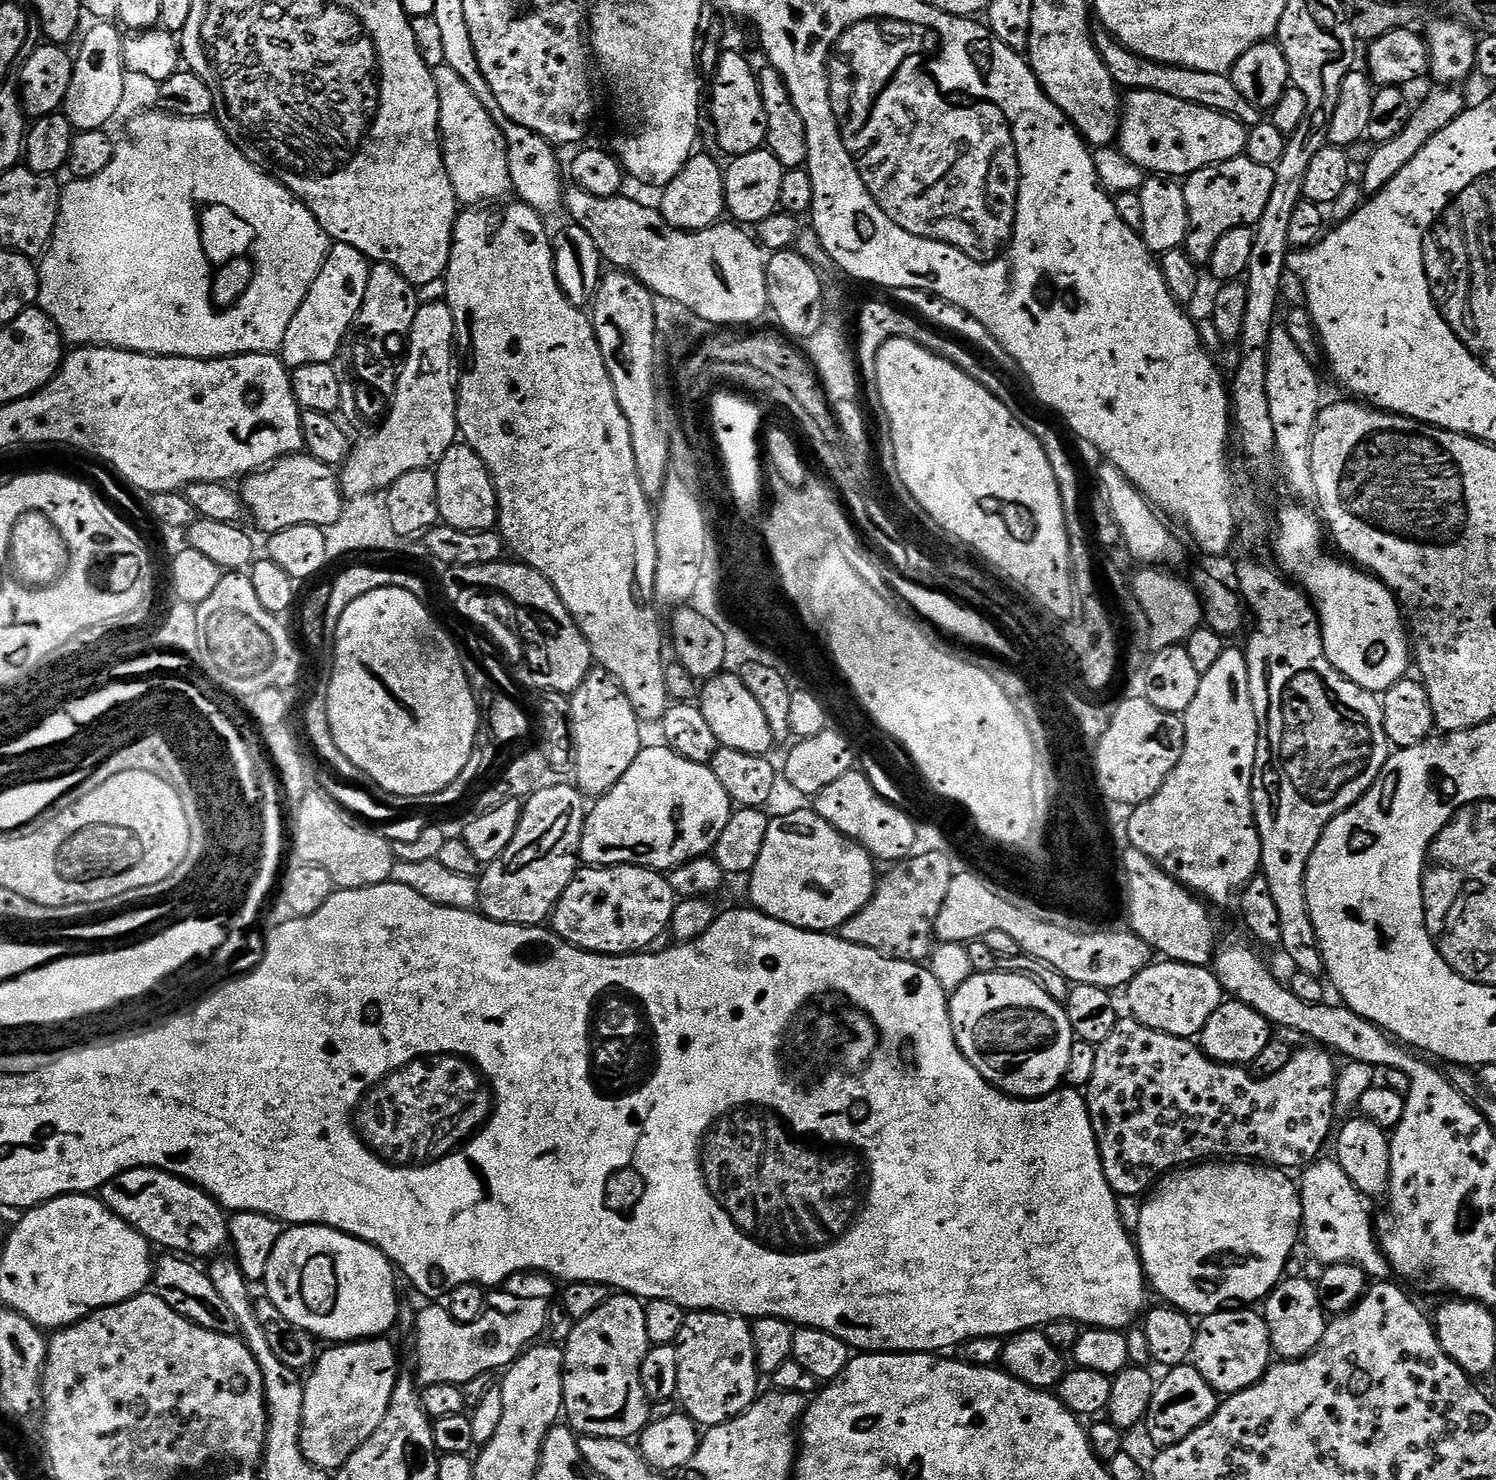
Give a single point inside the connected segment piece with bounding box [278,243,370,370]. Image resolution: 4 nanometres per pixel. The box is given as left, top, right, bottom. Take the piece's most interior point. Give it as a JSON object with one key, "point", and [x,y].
{"point":[316,333]}

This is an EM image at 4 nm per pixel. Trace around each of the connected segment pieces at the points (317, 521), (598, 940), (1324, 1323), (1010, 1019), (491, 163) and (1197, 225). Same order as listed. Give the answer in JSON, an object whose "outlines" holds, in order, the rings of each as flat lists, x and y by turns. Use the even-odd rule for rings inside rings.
{"outlines":[[[297,454,284,456,267,468,243,477,238,495,244,501,247,515,264,531,271,534,286,530,286,526,318,526,329,528,338,518,346,497,340,491,340,481,333,465,318,462,313,456]],[[633,864,610,868,584,866,566,886,550,917,551,931,583,952,627,956,648,949,650,942,669,931,678,897,667,875]],[[1302,1277,1285,1278,1263,1301,1262,1315,1272,1343,1272,1351,1281,1361,1306,1358,1322,1342,1330,1323,1329,1313,1320,1299,1320,1289]],[[976,972,950,994,948,1013,960,1052,987,1080,1013,1098,1038,1100,1064,1084,1074,1039,1065,1005,1054,1002,1038,982,1018,974]],[[446,66,434,72,436,89,440,99,440,138,444,150,444,165,454,186,457,201,464,206,484,206,489,202,500,202,504,195,512,192,510,166,506,162,506,142,494,118,478,102,454,70]],[[1246,154,1235,156,1214,166,1206,166,1183,181,1186,210,1188,211,1188,233,1184,239,1184,251,1198,266,1207,265,1212,257,1218,238,1235,228,1255,226,1270,202,1274,190,1276,173,1266,166,1258,166]]]}

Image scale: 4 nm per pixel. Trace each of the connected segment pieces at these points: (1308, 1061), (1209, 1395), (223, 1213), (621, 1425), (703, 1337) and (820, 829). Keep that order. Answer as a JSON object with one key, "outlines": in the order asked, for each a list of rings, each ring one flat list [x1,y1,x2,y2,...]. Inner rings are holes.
{"outlines":[[[1131,1018,1117,1019,1110,1038,1096,1049,1094,1078,1086,1089,1106,1182,1117,1197,1143,1197,1169,1172,1213,1158,1239,1158,1281,1170,1308,1168,1321,1159,1320,1151,1337,1123,1338,1064,1332,1059,1333,1053,1323,1047,1304,1046,1293,1051,1290,1062,1278,1073,1257,1079,1247,1067,1212,1060,1195,1039,1171,1036]],[[1187,1362,1168,1368,1163,1374,1165,1376,1159,1377,1154,1390,1154,1402,1150,1402,1146,1421,1148,1436,1156,1443,1157,1449,1174,1446,1182,1442,1182,1438,1194,1434,1194,1430,1205,1424,1218,1407,1217,1392,1206,1382,1206,1378,1202,1378,1202,1374,1198,1374,1195,1364]],[[131,1168,119,1172,117,1176,110,1178,110,1182,104,1184,98,1196,109,1210,119,1214,131,1228,137,1228,153,1245,161,1244,164,1250,171,1250,188,1258,197,1258,196,1256,212,1258,223,1249,220,1248,223,1244,225,1247,229,1243,230,1216,226,1209,209,1192,203,1192,198,1185,191,1184,189,1180,183,1180,169,1172,163,1172,160,1168]],[[627,1294,609,1295,608,1301,594,1314,575,1321,571,1325,572,1333,568,1336,568,1344,564,1350,564,1411,568,1416,567,1423,581,1437,614,1438,615,1440,631,1441,639,1437,640,1433,650,1423,650,1401,646,1390,642,1390,640,1381,640,1367,642,1358,650,1347,646,1334,646,1314,644,1304,637,1297]],[[689,1311,674,1347,678,1354,678,1404,695,1424,713,1428,756,1403,762,1373,756,1366,752,1325,745,1317,730,1312]],[[814,810,773,815,762,854,750,873,751,907,807,932,835,933,872,901,878,879,874,858]]]}

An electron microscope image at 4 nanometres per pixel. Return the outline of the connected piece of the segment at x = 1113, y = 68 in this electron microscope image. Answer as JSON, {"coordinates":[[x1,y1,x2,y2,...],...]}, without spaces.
{"coordinates":[[1103,26,1093,31,1092,40,1096,43,1102,62,1106,62,1106,70,1110,70,1110,78,1121,89,1133,92,1150,90,1158,94,1170,94,1170,98,1178,98,1182,102,1194,102,1194,106,1206,106,1206,110,1218,110,1218,114,1226,114,1230,118,1241,120,1247,129,1262,123,1261,109,1246,102,1246,98,1242,98,1238,86,1234,86,1231,75,1206,70,1190,70,1173,64,1159,64,1147,60,1119,44,1116,37,1111,36]]}

